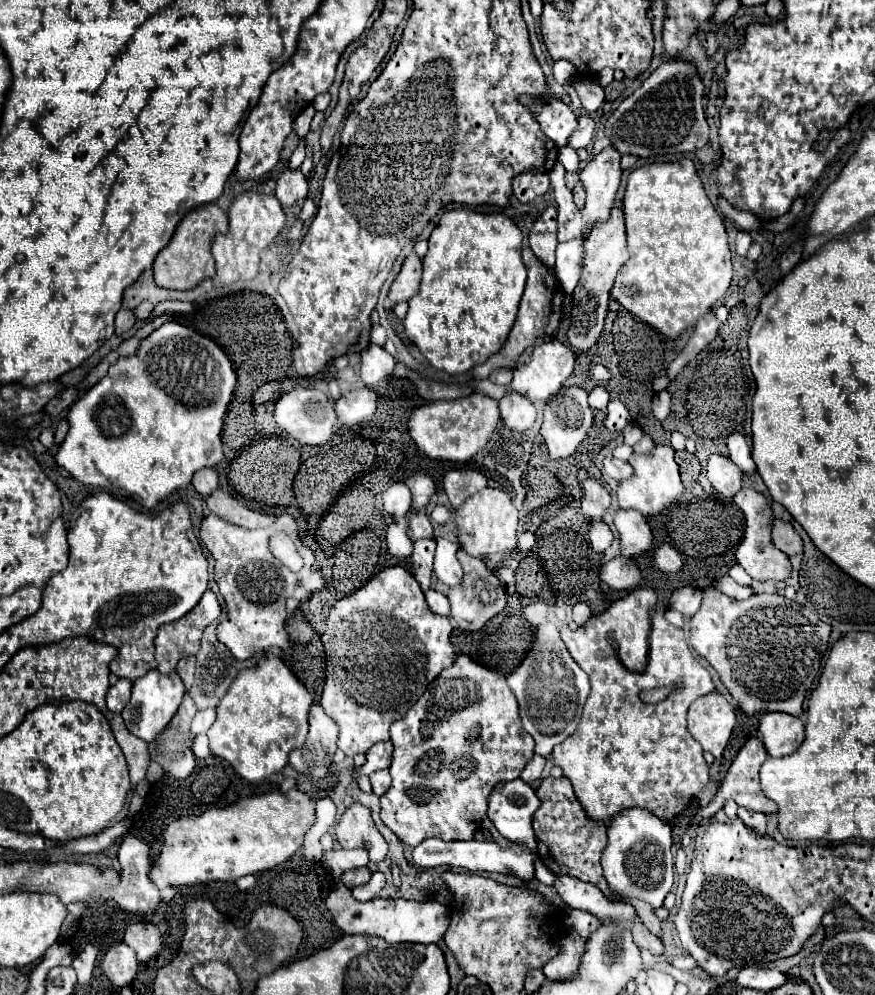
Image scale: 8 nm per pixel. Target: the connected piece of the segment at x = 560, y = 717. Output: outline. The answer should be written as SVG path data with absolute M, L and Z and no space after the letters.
M545 621L535 627L529 653L507 681L517 697L523 729L535 739L535 753L551 753L557 743L577 729L589 695L589 677L567 653L567 647L559 637L559 627L553 621Z

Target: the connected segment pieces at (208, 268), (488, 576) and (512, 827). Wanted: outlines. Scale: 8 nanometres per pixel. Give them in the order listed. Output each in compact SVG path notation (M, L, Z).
M207 203L197 207L195 211L187 213L183 221L177 225L173 239L169 241L167 247L161 249L153 263L155 271L155 283L159 287L167 289L179 289L179 291L189 291L195 285L199 285L203 279L209 279L215 275L215 259L211 255L211 243L217 233L227 231L227 213L221 211L215 203Z
M463 549L457 551L457 559L463 567L463 583L449 589L449 601L451 601L451 617L457 621L457 625L465 631L479 631L491 617L495 617L505 607L505 591L493 571L485 567L481 559L475 559L467 555Z
M523 779L499 783L487 799L487 817L505 839L523 843L535 851L537 841L531 821L539 803L533 787Z

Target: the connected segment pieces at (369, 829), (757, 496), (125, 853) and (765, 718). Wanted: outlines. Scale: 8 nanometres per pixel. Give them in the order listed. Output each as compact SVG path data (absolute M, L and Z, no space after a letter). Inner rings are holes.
M355 803L345 809L339 823L335 825L335 839L343 849L357 849L357 847L367 849L371 861L385 859L387 843L377 831L369 809L363 805Z
M747 487L737 491L733 501L745 515L745 535L735 553L737 563L757 581L785 581L791 575L791 561L771 541L771 525L775 521L771 503L767 501L767 497L763 493L759 493L755 489L747 489Z
M128 834L119 847L119 885L115 901L131 913L151 913L159 905L159 889L149 879L151 849L143 840Z
M763 713L759 717L763 745L769 757L791 755L805 737L805 723L785 713Z

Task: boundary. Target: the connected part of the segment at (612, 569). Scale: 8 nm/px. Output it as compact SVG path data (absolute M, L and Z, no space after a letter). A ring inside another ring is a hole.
M617 557L599 569L599 579L607 587L621 591L621 589L635 589L641 581L641 573L631 559Z

